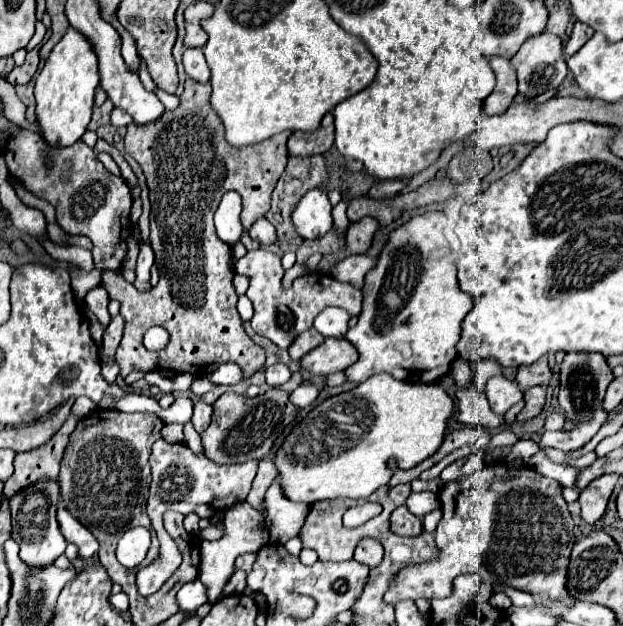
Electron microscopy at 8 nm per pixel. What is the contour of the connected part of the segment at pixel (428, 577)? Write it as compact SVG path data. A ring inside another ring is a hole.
M502 463L482 467L476 475L472 475L464 483L448 483L440 491L440 501L442 501L442 511L444 519L438 523L438 529L434 533L434 541L438 547L438 557L426 563L418 565L408 565L400 569L394 579L392 587L384 593L388 603L396 603L402 599L436 599L436 597L448 597L452 593L452 579L462 575L462 573L474 573L480 575L480 579L490 583L500 583L508 585L520 591L528 593L550 593L550 599L562 599L564 603L576 603L568 591L566 591L566 567L568 567L568 557L574 547L574 533L572 533L572 517L568 513L566 501L562 497L562 485L558 481L552 481L540 473L536 473L530 467L524 467L518 471L514 479L508 479L508 469ZM454 489L460 489L458 495L454 497L454 505L450 499L450 493Z

